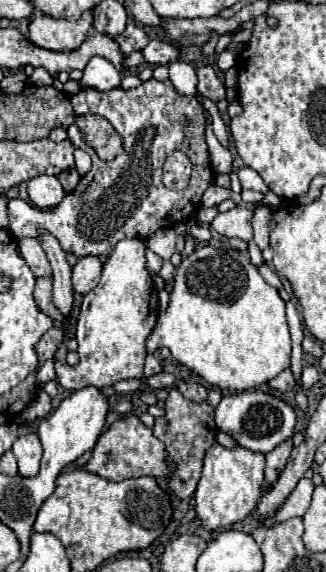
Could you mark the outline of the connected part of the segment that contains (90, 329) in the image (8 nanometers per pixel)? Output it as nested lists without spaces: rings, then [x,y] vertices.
[[[123,239],[107,257],[99,285],[83,297],[77,319],[79,363],[75,367],[57,363],[57,381],[69,391],[79,391],[85,387],[105,389],[117,381],[141,377],[147,357],[145,341],[157,323],[157,315],[159,297],[145,267],[145,243],[141,239]]]

